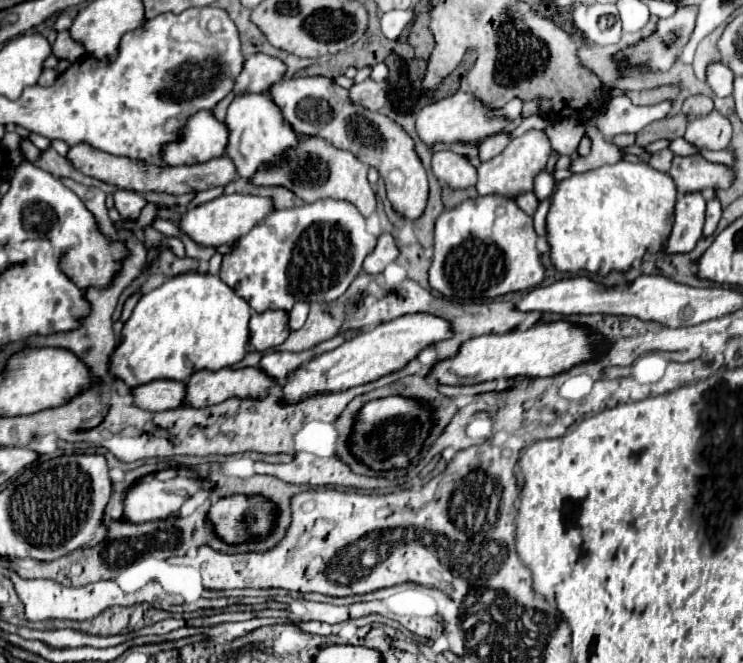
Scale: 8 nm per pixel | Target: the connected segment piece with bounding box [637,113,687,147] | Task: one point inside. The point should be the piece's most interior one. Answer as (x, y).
(672, 127)

